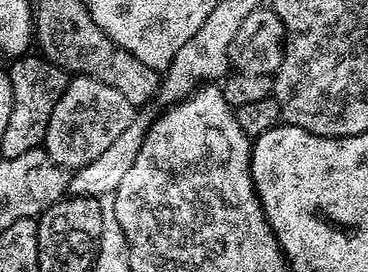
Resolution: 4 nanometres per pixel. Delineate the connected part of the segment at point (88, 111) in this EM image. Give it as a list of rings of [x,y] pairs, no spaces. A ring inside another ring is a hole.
[[[82,75],[71,77],[47,124],[43,149],[52,162],[74,172],[97,159],[130,126],[136,107],[118,90]]]

